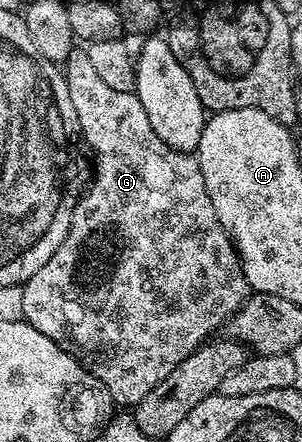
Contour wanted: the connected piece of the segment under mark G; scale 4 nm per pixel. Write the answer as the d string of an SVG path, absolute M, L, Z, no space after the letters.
M73 47L72 53L62 65L64 81L70 90L70 102L74 102L74 114L78 114L78 122L80 123L80 134L85 145L92 147L92 152L96 155L96 177L92 180L92 185L77 199L76 209L70 218L70 230L66 234L66 238L62 242L62 246L58 246L58 250L52 257L50 262L46 262L46 266L42 266L42 270L38 270L38 274L33 276L22 286L22 310L24 311L24 319L30 326L34 326L34 330L38 330L38 334L46 334L46 338L50 338L62 350L66 350L72 357L83 366L90 374L94 374L94 378L98 378L98 382L102 382L102 386L106 386L106 390L110 394L113 405L116 406L135 406L138 402L142 402L142 398L146 398L146 394L150 394L150 390L154 390L154 386L158 386L158 382L162 382L162 378L166 378L166 374L170 374L170 370L174 370L174 366L178 366L188 356L194 354L194 350L205 343L213 334L225 327L228 321L239 308L244 307L244 301L250 295L250 289L244 271L240 265L240 255L236 253L235 246L232 245L232 239L228 237L228 231L222 226L222 222L218 222L218 214L214 214L214 206L210 202L210 194L206 194L206 182L202 178L202 170L200 169L200 161L191 152L179 152L170 146L166 146L166 142L162 142L162 138L158 138L158 134L154 134L154 129L150 126L150 118L146 118L146 109L142 107L142 102L131 92L123 92L122 90L114 90L111 86L106 86L106 82L102 82L102 78L94 70L94 65L90 63L87 51L83 47Z

